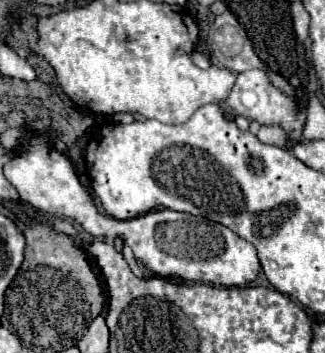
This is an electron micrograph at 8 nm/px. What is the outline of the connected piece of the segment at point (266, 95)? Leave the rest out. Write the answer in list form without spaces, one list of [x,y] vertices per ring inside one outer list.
[[[248,70],[248,72],[238,74],[234,88],[230,90],[230,94],[220,104],[230,106],[232,110],[236,110],[238,114],[246,116],[248,120],[256,120],[260,124],[274,124],[274,122],[280,124],[286,130],[288,138],[294,140],[294,142],[304,140],[302,138],[302,128],[304,128],[304,122],[306,122],[304,110],[296,104],[294,98],[288,98],[284,92],[274,88],[268,82],[268,76],[262,70]]]

